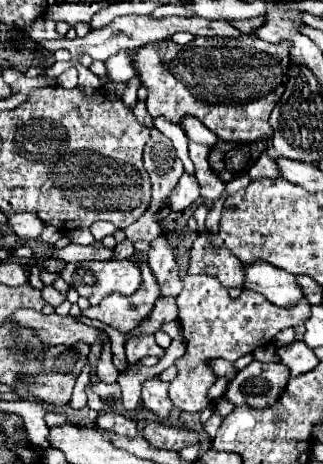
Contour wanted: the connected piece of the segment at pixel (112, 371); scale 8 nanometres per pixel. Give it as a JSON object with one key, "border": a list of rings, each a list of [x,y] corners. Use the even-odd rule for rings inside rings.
{"border":[[[102,330],[102,332],[106,334],[106,342],[102,346],[100,359],[96,367],[96,373],[102,382],[110,384],[117,381],[119,371],[116,369],[112,361],[110,338],[104,330]]]}

